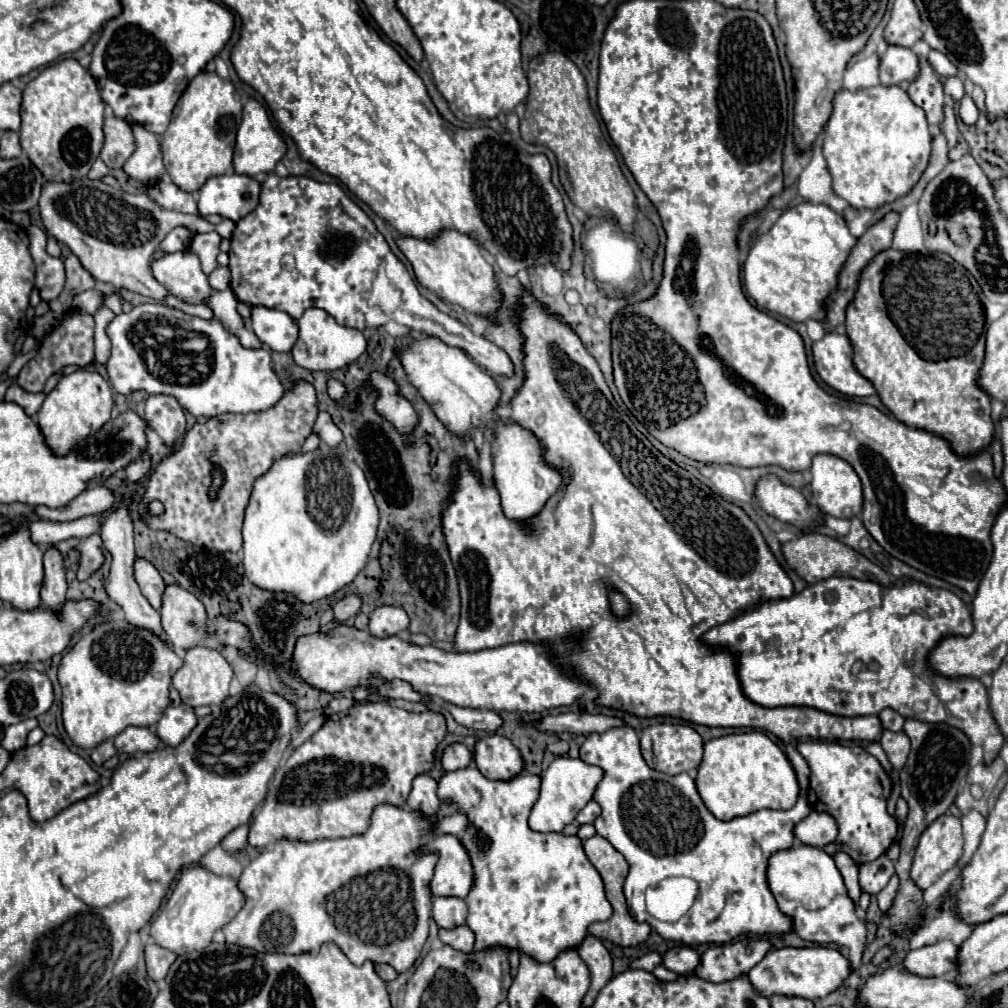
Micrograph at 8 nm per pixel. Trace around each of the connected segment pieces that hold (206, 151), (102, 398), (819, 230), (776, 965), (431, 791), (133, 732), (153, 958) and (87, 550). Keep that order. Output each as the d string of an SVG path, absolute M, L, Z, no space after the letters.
M200 72L184 90L184 94L178 98L174 106L172 120L162 134L162 154L164 154L164 166L168 176L176 186L180 186L186 192L196 192L210 176L228 174L232 170L232 152L236 142L236 130L242 118L242 104L236 88L230 80L220 78L216 72Z
M76 370L60 378L56 388L46 396L40 412L38 412L38 426L52 448L54 454L68 454L76 442L84 440L88 434L94 434L110 420L114 400L110 384L98 374L88 370Z
M802 202L794 208L784 210L766 234L758 234L752 238L752 244L744 262L744 286L760 310L776 312L794 322L806 322L810 318L822 320L824 298L836 288L836 274L854 244L856 244L856 238L848 232L848 226L840 214L836 214L824 204Z
M814 946L814 948L780 948L770 950L762 962L758 962L750 972L750 984L760 996L788 996L788 998L824 998L836 990L844 978L850 974L850 962L834 948Z
M418 774L412 782L406 806L420 810L426 816L436 814L440 810L440 800L436 796L436 780L430 778L428 774Z
M130 726L114 738L114 746L118 748L118 752L124 754L152 752L158 748L158 744L160 738L150 728L138 728L138 726Z
M148 942L146 944L146 968L148 968L148 976L158 982L158 980L164 980L164 976L168 974L168 968L172 966L172 962L176 960L176 954L154 944L154 942Z
M92 534L88 538L84 538L78 546L80 550L80 570L77 571L77 579L84 581L96 568L100 568L102 564L102 542L100 542L100 534Z

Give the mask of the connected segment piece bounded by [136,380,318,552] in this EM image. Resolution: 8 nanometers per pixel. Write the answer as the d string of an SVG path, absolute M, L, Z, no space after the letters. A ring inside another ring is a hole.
M296 380L290 388L286 388L284 396L268 410L264 412L246 412L246 414L220 414L214 418L208 418L206 422L194 424L186 434L178 450L174 454L170 452L146 478L144 494L140 496L140 502L136 504L140 520L152 528L152 530L166 530L180 540L192 542L196 546L214 548L214 550L230 550L238 552L242 548L242 518L244 518L244 506L248 504L248 494L252 490L252 482L272 466L272 458L280 458L280 454L286 454L288 450L300 452L306 436L312 432L314 422L318 416L318 398L316 388L308 380ZM212 468L220 468L224 482L216 488L216 498L210 498L210 486L212 486ZM150 502L162 502L164 514L154 516L148 512Z

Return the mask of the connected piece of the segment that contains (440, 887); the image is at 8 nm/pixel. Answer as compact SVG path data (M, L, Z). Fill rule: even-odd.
M452 834L436 836L422 852L438 852L440 860L430 882L434 896L466 898L474 886L474 866L462 840Z

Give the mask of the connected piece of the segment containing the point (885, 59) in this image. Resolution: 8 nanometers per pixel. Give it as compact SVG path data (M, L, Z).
M888 46L880 62L880 84L898 86L902 82L914 82L920 74L920 60L910 48Z

